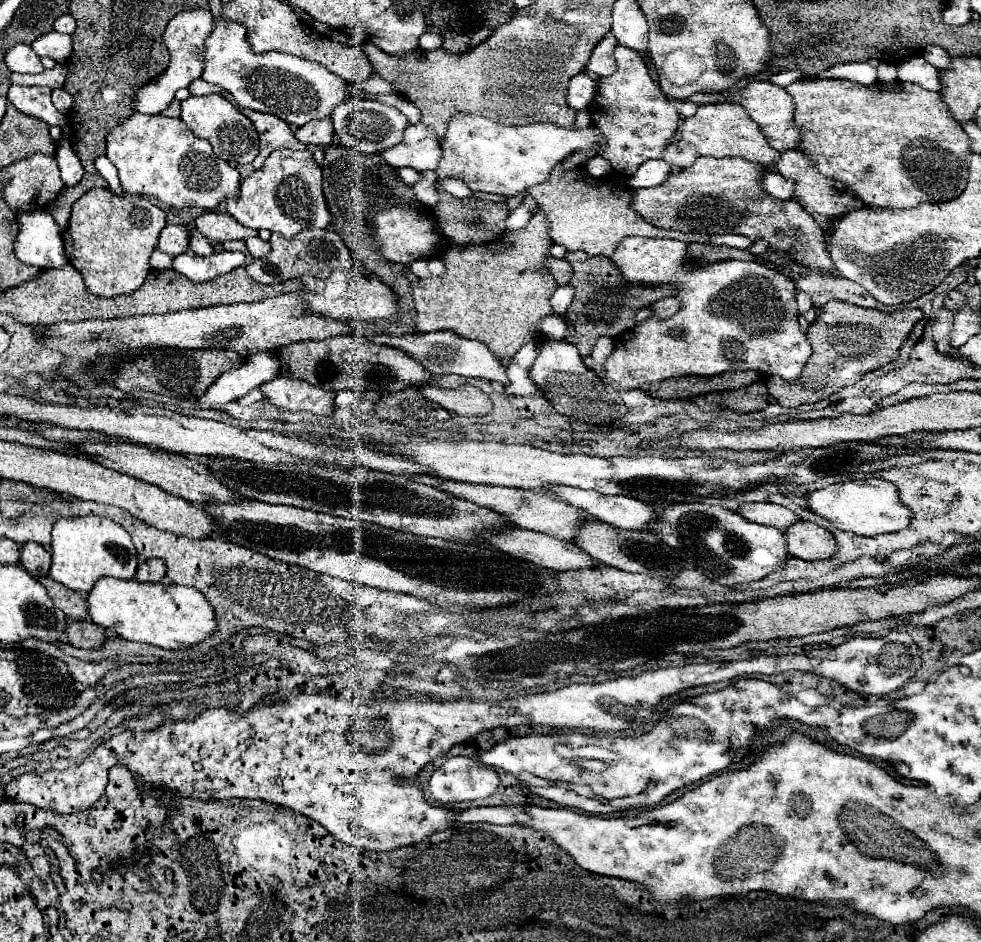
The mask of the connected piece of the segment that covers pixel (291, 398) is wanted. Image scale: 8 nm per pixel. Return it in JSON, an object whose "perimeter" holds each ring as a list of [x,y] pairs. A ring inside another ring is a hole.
{"perimeter":[[[276,376],[268,384],[260,386],[264,396],[278,408],[286,410],[306,410],[316,416],[330,416],[334,408],[334,392],[322,390],[308,382],[296,378]]]}

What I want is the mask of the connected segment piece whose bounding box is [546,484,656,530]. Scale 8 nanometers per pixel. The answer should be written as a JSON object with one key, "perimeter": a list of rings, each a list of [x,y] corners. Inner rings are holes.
{"perimeter":[[[548,484],[552,494],[562,498],[566,504],[592,514],[596,520],[628,530],[648,530],[648,522],[656,518],[654,510],[628,496],[604,496],[600,492],[588,492],[582,488],[564,488],[562,484]]]}

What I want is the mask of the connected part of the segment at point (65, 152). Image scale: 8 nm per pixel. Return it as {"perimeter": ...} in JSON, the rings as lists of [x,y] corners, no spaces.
{"perimeter":[[[62,138],[58,142],[58,148],[56,148],[56,158],[58,158],[58,168],[60,168],[60,177],[64,180],[66,186],[74,186],[76,182],[80,181],[80,172],[82,166],[80,164],[80,158],[78,154],[70,148],[70,142],[66,138]]]}

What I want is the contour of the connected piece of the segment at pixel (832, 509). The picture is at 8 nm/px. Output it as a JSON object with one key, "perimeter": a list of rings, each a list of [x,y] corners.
{"perimeter":[[[868,478],[868,480],[846,480],[830,484],[822,490],[806,492],[808,510],[822,516],[834,528],[852,532],[856,536],[878,536],[886,532],[900,532],[910,524],[912,512],[898,500],[896,486],[886,480]]]}

